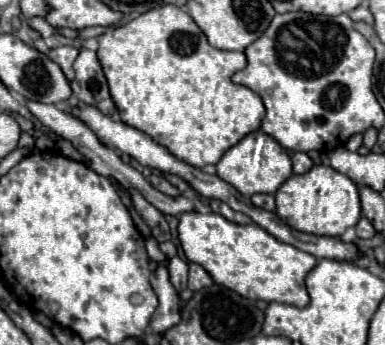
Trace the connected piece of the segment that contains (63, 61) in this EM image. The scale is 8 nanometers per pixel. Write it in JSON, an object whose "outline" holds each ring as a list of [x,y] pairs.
{"outline":[[[58,46],[58,48],[52,48],[48,56],[62,68],[62,72],[66,74],[68,80],[74,80],[74,68],[72,68],[72,64],[74,64],[78,52],[80,50],[74,48],[74,46]]]}

